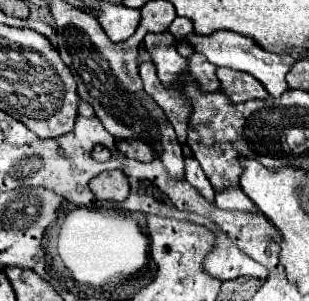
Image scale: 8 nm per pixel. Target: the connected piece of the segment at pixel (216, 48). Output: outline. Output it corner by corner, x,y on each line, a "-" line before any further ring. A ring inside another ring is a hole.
221,31
221,33
213,33
209,37
201,37
201,35
187,35
185,37
193,49
201,55
205,55
213,65
217,67
229,67
229,69
237,69
237,71
245,71
249,75
253,75
273,97
281,97
281,93
287,91
287,81
285,75
291,69
291,61
287,61
285,57
277,55
277,53
269,53
265,49
261,49
251,37
241,37
239,33
229,33
229,31

